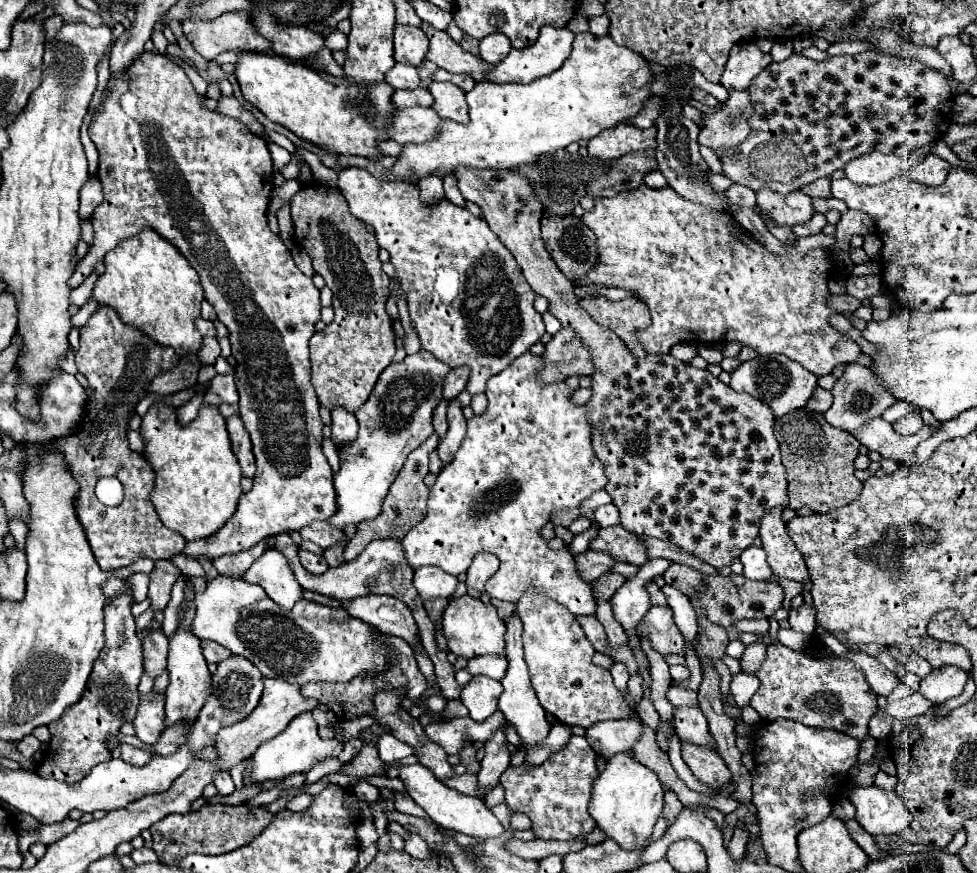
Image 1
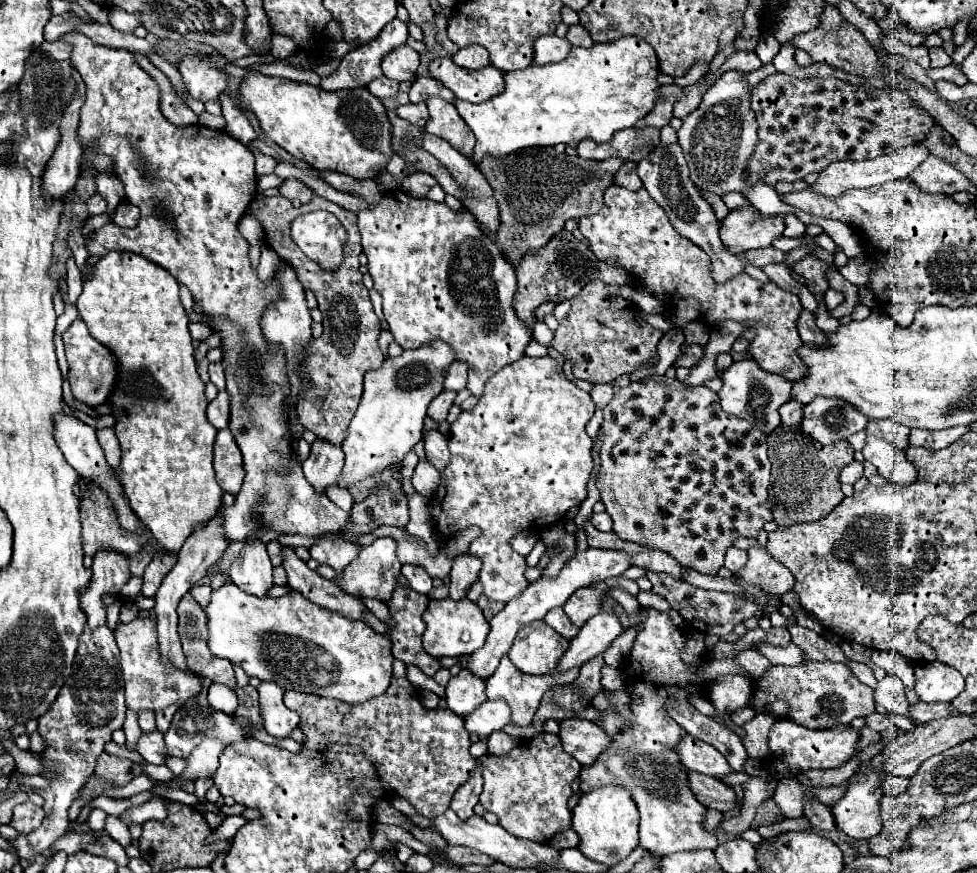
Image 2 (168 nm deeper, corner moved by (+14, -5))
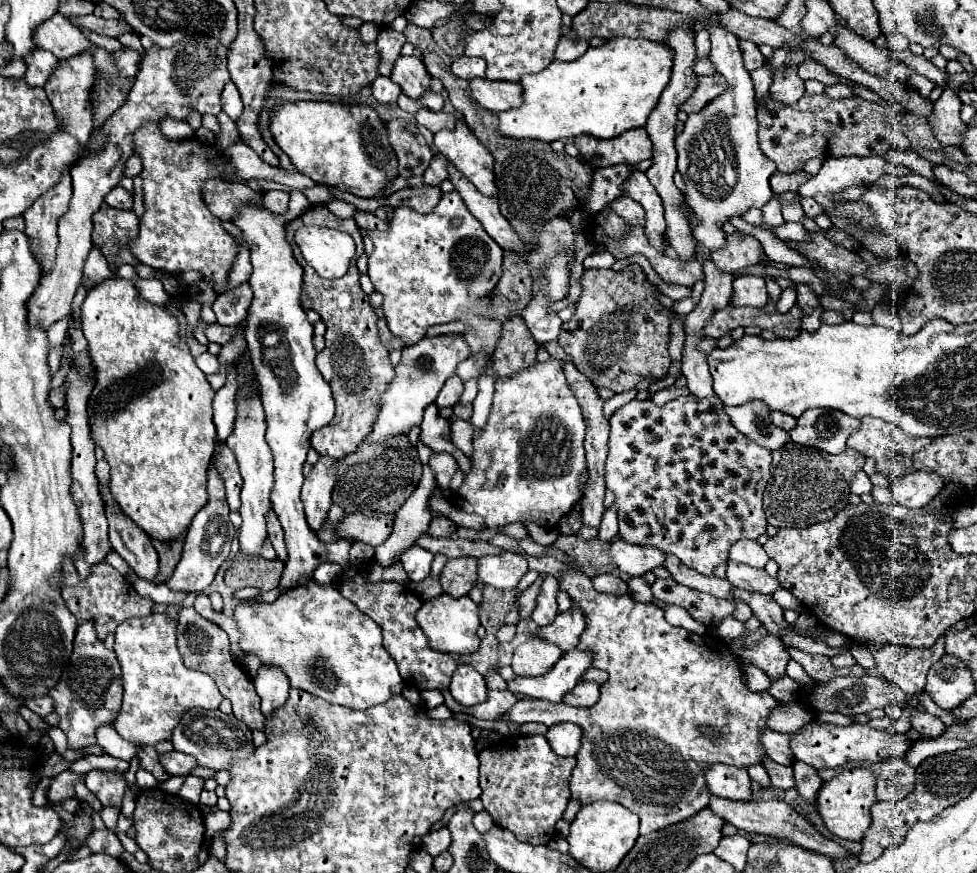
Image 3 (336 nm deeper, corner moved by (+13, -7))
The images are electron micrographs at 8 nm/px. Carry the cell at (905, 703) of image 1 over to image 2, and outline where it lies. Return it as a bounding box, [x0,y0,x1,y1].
[910,703,952,723]

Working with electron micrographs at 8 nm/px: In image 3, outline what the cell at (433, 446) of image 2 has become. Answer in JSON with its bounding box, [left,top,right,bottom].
[429,453,457,489]

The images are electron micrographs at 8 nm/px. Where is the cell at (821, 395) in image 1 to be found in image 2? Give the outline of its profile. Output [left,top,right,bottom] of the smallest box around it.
[780,401,802,425]

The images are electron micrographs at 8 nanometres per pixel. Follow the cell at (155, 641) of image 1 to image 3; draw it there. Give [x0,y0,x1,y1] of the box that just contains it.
[115,615,223,745]

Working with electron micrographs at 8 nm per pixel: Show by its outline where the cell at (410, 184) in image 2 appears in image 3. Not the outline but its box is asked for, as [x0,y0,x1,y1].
[423,155,447,185]

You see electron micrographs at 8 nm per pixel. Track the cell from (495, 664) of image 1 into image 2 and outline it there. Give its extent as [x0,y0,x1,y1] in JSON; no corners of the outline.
[468,549,632,679]

